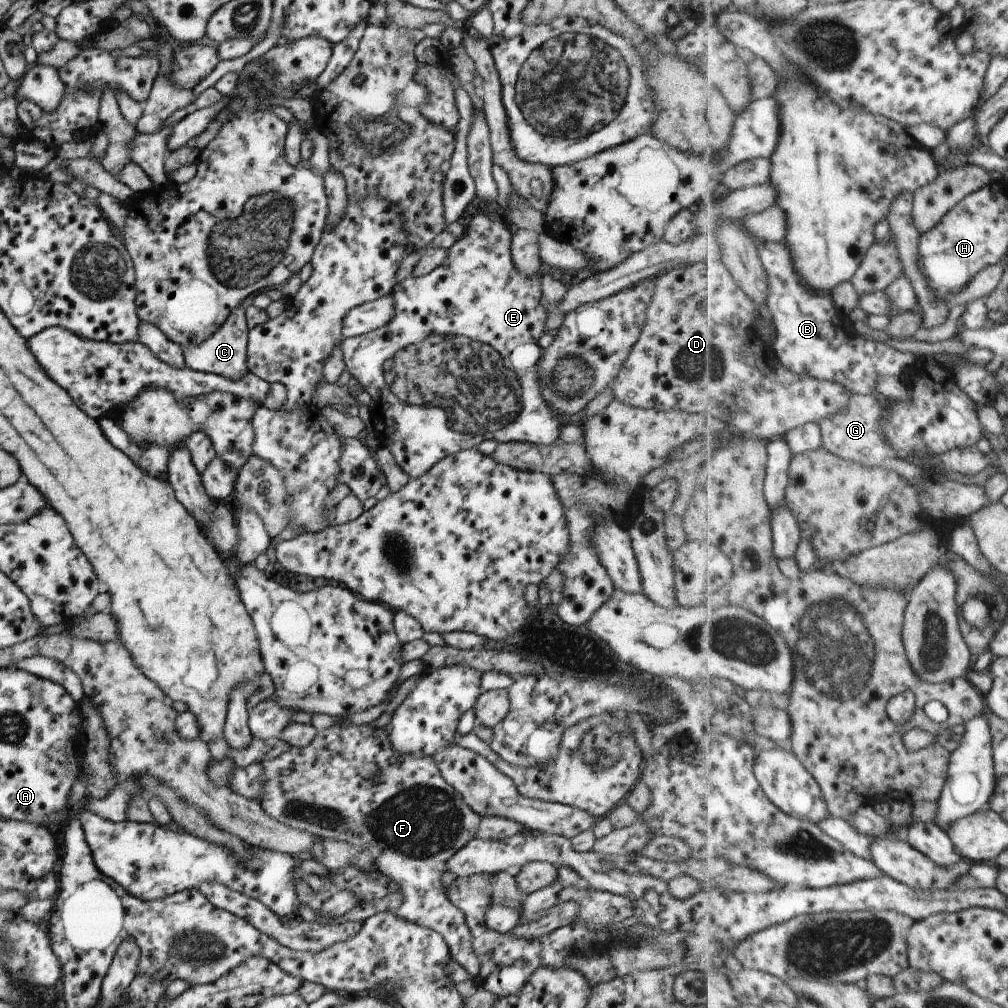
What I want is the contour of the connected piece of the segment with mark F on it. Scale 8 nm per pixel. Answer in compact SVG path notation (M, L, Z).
M372 723L316 730L307 746L290 747L279 756L259 763L262 789L257 801L268 816L289 828L308 832L317 840L343 840L365 852L372 858L372 864L394 882L395 890L401 890L403 898L393 914L439 933L448 946L449 960L475 978L480 962L470 945L472 936L465 926L463 913L447 900L445 890L440 889L439 876L445 872L453 853L475 838L474 832L481 817L443 780L430 756L403 755L397 758L387 745L387 734L383 727L375 728Z

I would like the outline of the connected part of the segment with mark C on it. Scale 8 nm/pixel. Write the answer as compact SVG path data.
M237 305L209 338L202 340L199 344L186 344L180 347L184 365L191 370L218 374L226 379L236 379L243 376L248 371L246 367L248 331L244 309Z

